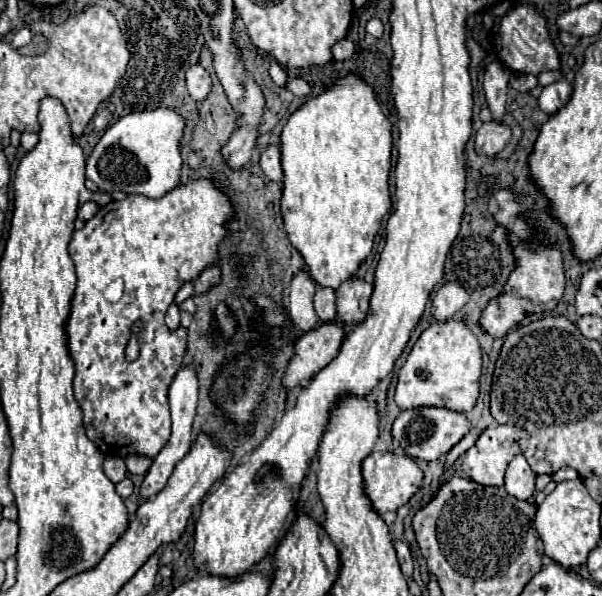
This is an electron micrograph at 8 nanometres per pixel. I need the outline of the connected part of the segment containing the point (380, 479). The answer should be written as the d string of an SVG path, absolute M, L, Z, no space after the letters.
M373 452L363 462L363 478L365 478L365 492L379 514L389 510L397 510L405 506L421 488L423 484L423 470L417 466L413 458L407 454L393 454L393 452Z

